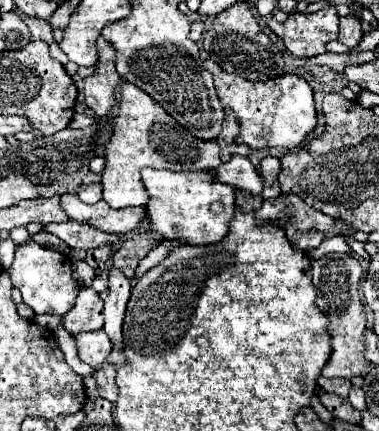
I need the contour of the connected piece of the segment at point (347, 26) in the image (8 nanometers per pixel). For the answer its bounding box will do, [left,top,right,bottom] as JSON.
[339,16,363,48]

